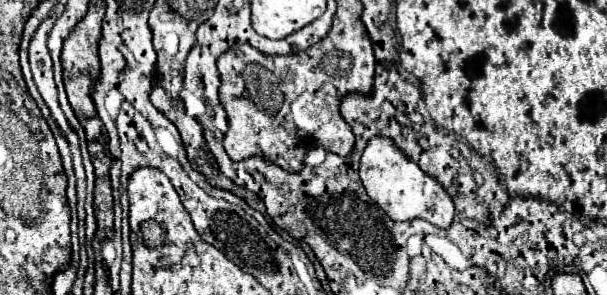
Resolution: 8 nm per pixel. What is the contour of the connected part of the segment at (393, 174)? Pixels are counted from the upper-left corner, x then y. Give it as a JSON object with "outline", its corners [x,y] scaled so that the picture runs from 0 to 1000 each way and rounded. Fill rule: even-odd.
{"outline":[[[616,458],[593,539],[593,607],[603,654],[619,681],[646,749],[699,742],[722,769],[741,769],[748,736],[748,688],[735,641],[705,586],[699,586],[682,546],[675,546],[652,485],[636,458]]]}

